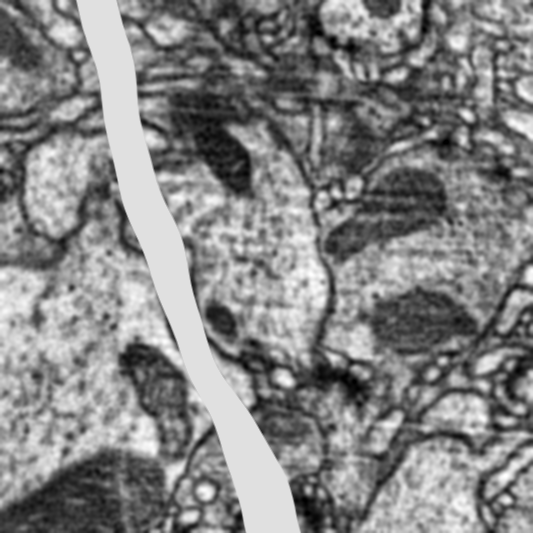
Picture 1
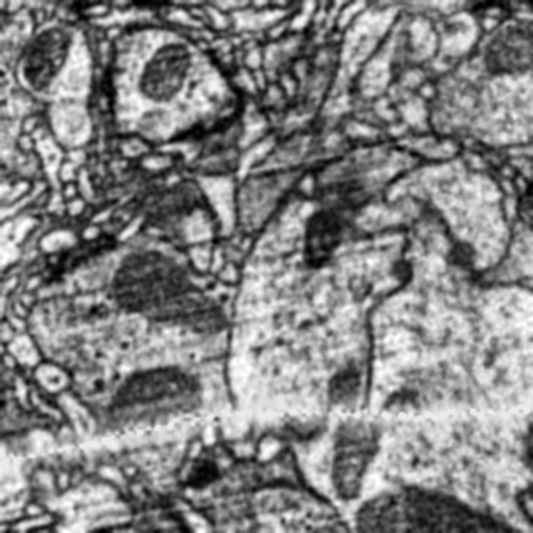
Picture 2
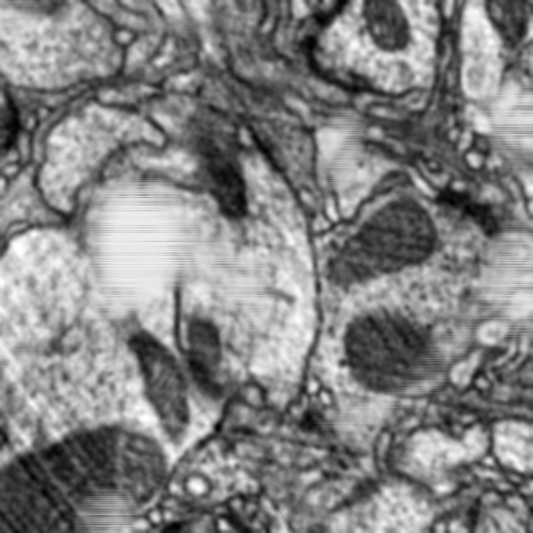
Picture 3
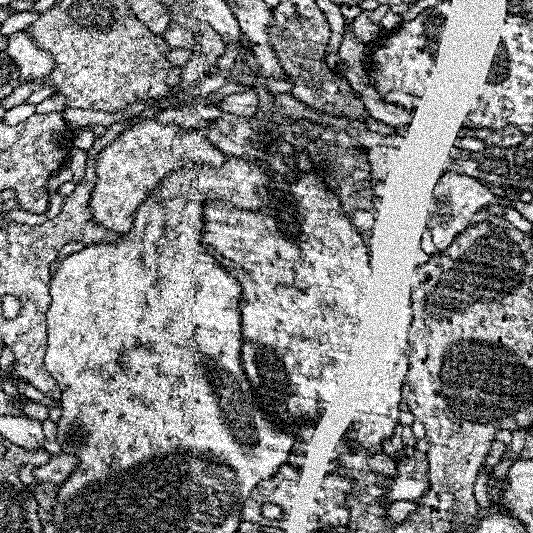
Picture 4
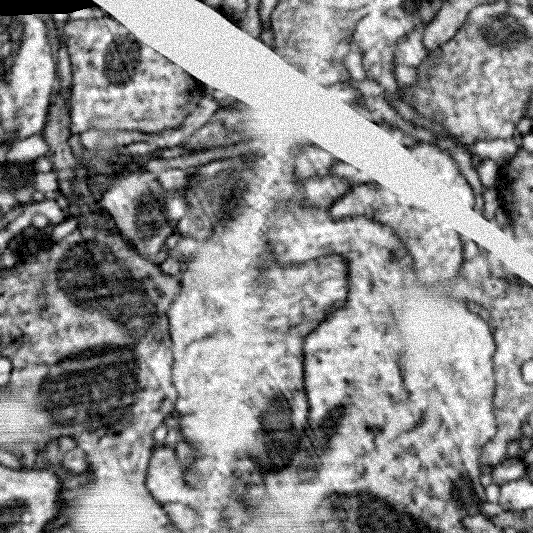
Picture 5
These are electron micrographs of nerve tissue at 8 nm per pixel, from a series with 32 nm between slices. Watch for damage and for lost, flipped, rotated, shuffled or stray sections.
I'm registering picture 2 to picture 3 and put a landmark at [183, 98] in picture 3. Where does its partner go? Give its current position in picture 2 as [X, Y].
[367, 152]

